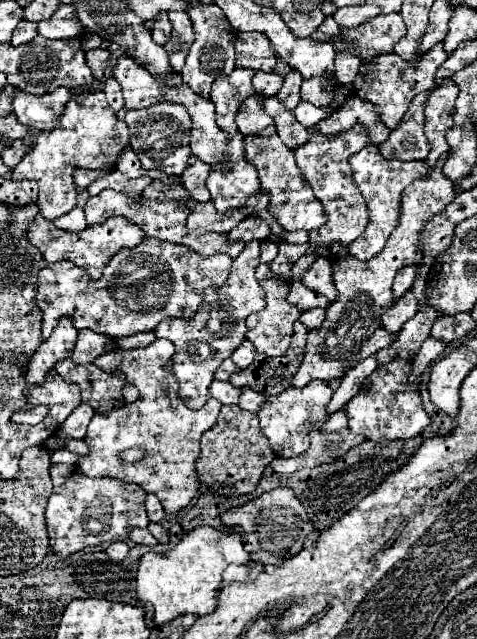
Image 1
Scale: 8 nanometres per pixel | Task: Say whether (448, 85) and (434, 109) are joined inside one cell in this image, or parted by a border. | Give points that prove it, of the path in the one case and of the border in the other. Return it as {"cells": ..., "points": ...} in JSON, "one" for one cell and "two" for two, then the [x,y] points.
{"cells":"one","points":[[444,101]]}

